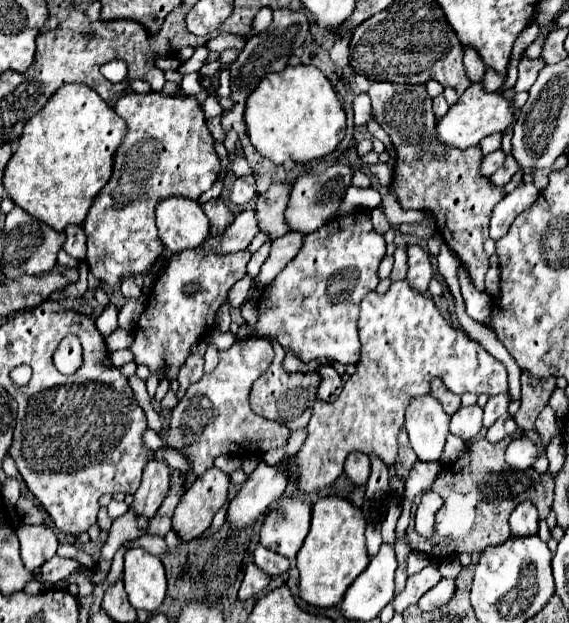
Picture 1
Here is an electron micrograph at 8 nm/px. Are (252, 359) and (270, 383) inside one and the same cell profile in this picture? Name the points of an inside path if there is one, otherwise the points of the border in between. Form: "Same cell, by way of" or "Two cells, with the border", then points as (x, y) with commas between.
Two cells, with the border (269, 340), (273, 346), (274, 358), (267, 373), (263, 374), (263, 377), (260, 377), (254, 383), (250, 393), (250, 402)

